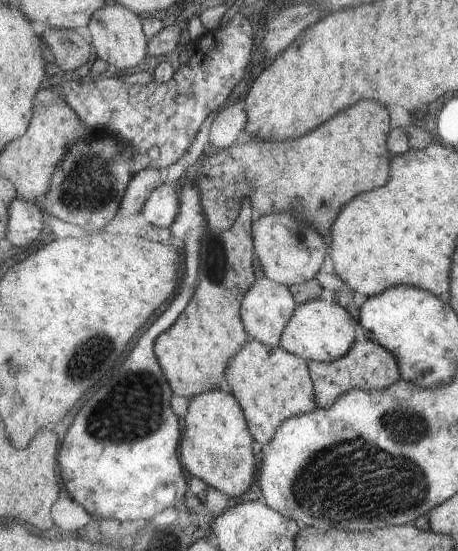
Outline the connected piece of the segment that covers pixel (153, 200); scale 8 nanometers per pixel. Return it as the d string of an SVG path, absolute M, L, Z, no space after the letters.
M167 183L157 186L142 208L147 223L160 228L170 228L173 225L180 213L181 195L177 193L175 196L175 191L176 189Z

